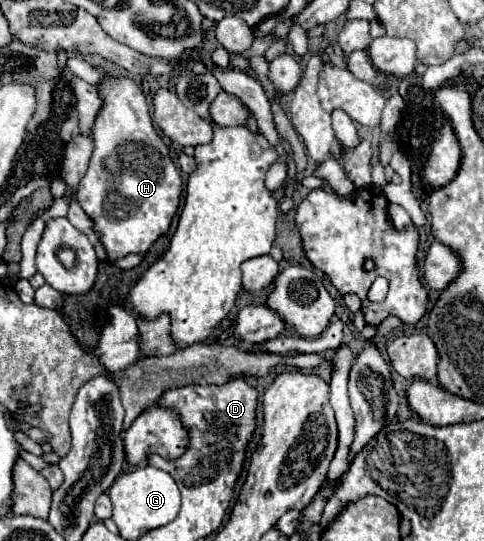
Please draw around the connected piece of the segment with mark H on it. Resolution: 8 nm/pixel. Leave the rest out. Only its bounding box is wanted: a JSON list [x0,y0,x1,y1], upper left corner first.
[77,74,183,260]

